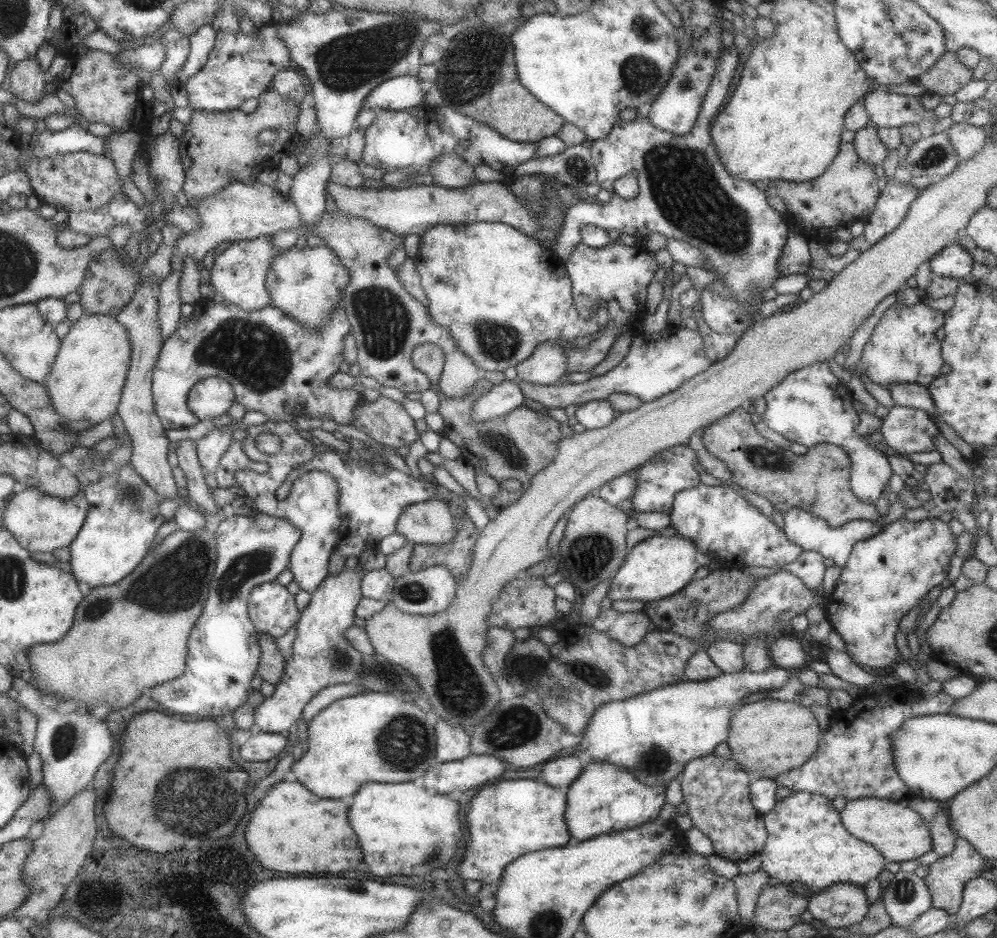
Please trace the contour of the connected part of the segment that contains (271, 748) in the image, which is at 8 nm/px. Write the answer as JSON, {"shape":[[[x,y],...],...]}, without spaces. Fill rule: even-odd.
{"shape":[[[259,731],[239,747],[239,755],[243,760],[266,761],[272,759],[285,748],[287,740],[283,733],[266,733]]]}

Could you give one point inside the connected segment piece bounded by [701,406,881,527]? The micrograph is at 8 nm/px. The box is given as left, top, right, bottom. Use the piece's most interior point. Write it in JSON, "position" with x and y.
{"position":[819,482]}

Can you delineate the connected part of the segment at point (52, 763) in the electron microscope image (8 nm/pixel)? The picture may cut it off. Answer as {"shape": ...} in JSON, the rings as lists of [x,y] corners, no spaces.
{"shape":[[[11,676],[11,688],[7,690],[7,696],[37,716],[33,748],[41,759],[42,783],[55,803],[53,810],[49,812],[53,814],[63,805],[65,798],[69,800],[89,786],[99,765],[111,756],[113,746],[111,732],[103,719],[92,718],[89,712],[77,714],[73,708],[62,710],[46,708],[33,682],[17,676]]]}

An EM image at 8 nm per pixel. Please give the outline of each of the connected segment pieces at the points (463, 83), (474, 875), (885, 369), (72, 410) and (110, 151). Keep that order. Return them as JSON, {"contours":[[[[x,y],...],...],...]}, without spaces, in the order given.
{"contours":[[[[477,26],[465,28],[451,38],[449,47],[437,62],[435,84],[441,93],[443,105],[514,142],[536,143],[547,136],[556,135],[564,121],[519,83],[511,39],[501,32],[499,27]]],[[[539,779],[503,780],[483,786],[465,814],[469,839],[464,842],[463,862],[456,873],[465,880],[497,883],[503,868],[523,854],[544,848],[562,847],[570,834],[565,825],[565,790],[539,784]]],[[[895,302],[888,307],[874,326],[869,339],[864,344],[860,361],[854,369],[864,373],[873,383],[881,387],[900,383],[914,383],[922,386],[929,385],[939,375],[939,368],[943,366],[940,344],[944,338],[944,312],[931,309],[925,303],[917,302],[909,307]]],[[[85,314],[72,322],[69,332],[60,339],[58,354],[55,355],[49,373],[44,377],[43,385],[55,412],[71,422],[89,420],[93,425],[109,419],[119,404],[130,356],[129,336],[123,325],[117,322],[115,315]]],[[[116,132],[103,137],[106,140],[105,153],[114,165],[123,193],[128,196],[132,204],[143,207],[145,203],[141,191],[132,182],[132,161],[138,149],[140,136],[137,132]]]]}

